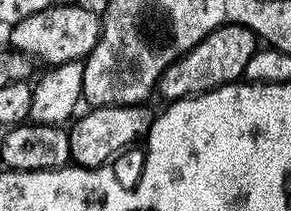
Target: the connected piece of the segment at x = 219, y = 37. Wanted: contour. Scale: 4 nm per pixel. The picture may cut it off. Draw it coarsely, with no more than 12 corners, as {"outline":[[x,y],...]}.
{"outline":[[249,27],[214,29],[165,69],[164,101],[241,78],[258,50]]}

